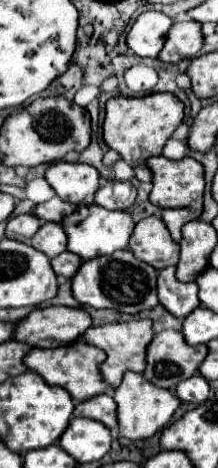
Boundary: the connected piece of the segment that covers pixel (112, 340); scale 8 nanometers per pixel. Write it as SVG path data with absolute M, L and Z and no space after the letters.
M132 319L128 323L108 323L102 327L90 327L82 339L94 347L100 347L108 355L106 361L100 365L100 371L106 383L118 387L126 371L142 373L146 369L146 347L150 345L152 337L154 331L150 319Z

